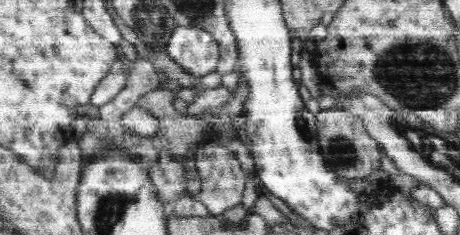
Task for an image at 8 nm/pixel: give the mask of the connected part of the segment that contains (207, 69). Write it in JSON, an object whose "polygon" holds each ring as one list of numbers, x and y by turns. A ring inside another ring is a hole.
{"polygon":[[176,26,163,51,195,77,216,71,220,56,220,47,215,38,195,27]]}

